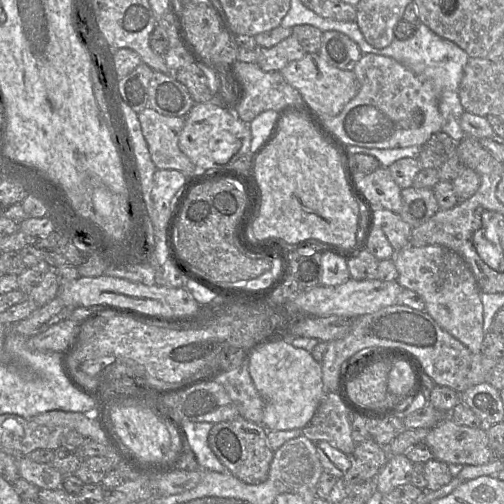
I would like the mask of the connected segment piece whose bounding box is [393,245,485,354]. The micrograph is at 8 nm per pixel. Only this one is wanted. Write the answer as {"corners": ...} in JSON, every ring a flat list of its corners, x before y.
{"corners":[[408,245,395,251,393,257,398,271,398,283,415,291,425,301,425,311,448,333,472,353,481,353,485,337,483,305,475,276,466,261,456,252,441,245,415,247]]}

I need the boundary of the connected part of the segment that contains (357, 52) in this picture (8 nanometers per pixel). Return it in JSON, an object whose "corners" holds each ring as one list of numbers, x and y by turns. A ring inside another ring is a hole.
{"corners":[[339,31,323,32,318,53,341,70,353,70,363,55,357,43]]}

